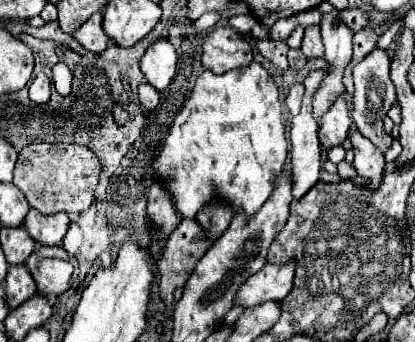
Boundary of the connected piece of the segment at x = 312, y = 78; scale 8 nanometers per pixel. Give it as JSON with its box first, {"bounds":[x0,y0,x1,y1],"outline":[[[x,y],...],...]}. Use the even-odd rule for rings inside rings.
{"bounds":[290,69,326,199],"outline":[[[316,69],[310,71],[310,75],[304,79],[306,85],[306,95],[302,99],[302,109],[300,113],[292,119],[292,131],[290,131],[290,141],[292,141],[292,173],[294,173],[294,189],[292,195],[294,199],[300,199],[312,185],[316,185],[318,181],[318,173],[322,167],[322,147],[318,141],[318,123],[312,115],[312,97],[316,95],[316,89],[320,87],[320,83],[326,79],[326,71],[324,69]]]}

